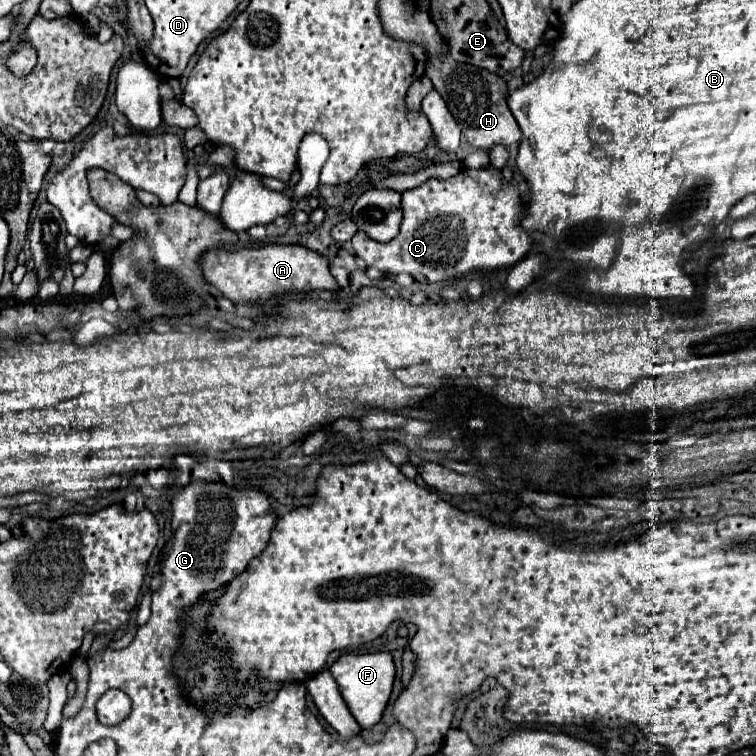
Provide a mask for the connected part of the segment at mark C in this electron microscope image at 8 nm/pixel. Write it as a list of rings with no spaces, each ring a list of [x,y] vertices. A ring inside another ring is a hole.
[[[488,165],[484,169],[464,169],[456,177],[446,180],[430,179],[426,183],[402,193],[402,209],[404,209],[404,221],[400,227],[400,233],[390,243],[380,243],[370,239],[368,235],[358,231],[350,245],[352,251],[366,261],[368,267],[376,267],[380,273],[386,275],[424,275],[430,283],[442,283],[450,277],[468,273],[472,269],[488,271],[498,267],[508,267],[518,263],[522,257],[528,255],[532,249],[532,237],[522,229],[520,221],[528,215],[528,209],[522,201],[522,193],[518,189],[518,183],[510,181],[504,183],[500,169]]]

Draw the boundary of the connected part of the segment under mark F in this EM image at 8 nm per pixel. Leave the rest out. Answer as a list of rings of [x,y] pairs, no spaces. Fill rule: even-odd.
[[[346,653],[330,667],[330,673],[336,677],[336,681],[340,685],[340,693],[344,697],[350,713],[356,717],[358,725],[362,729],[370,729],[376,723],[380,723],[382,713],[388,705],[392,685],[394,685],[394,675],[396,675],[392,655],[390,653],[364,653],[364,655]]]

